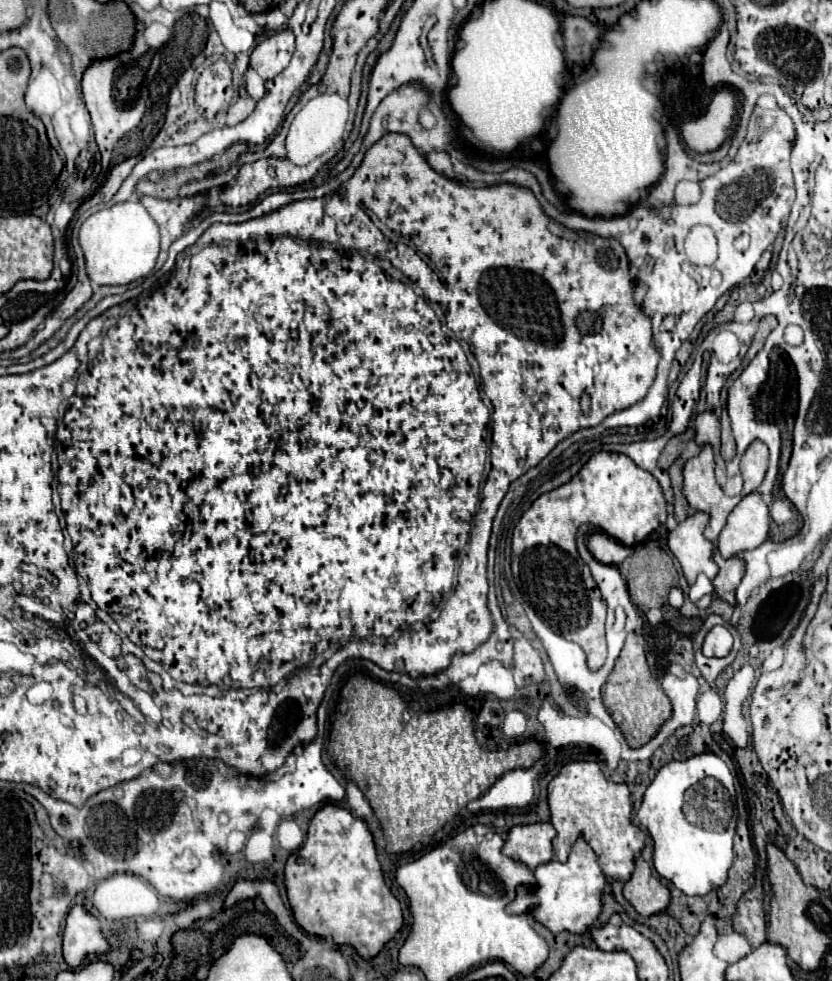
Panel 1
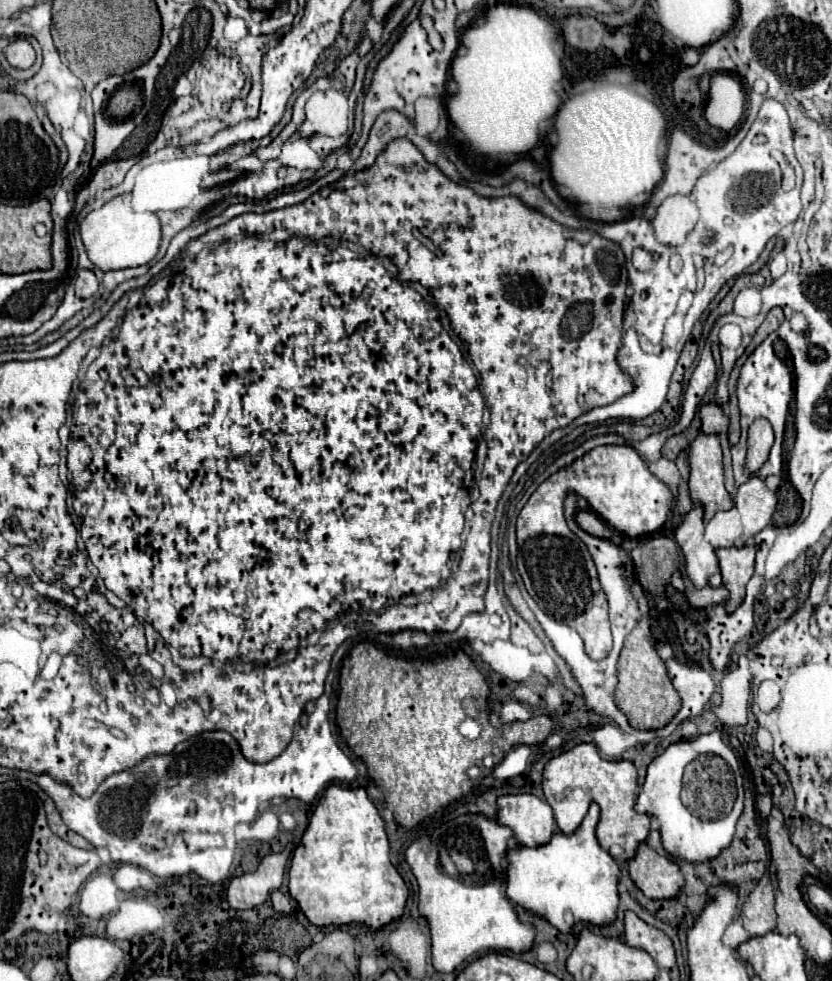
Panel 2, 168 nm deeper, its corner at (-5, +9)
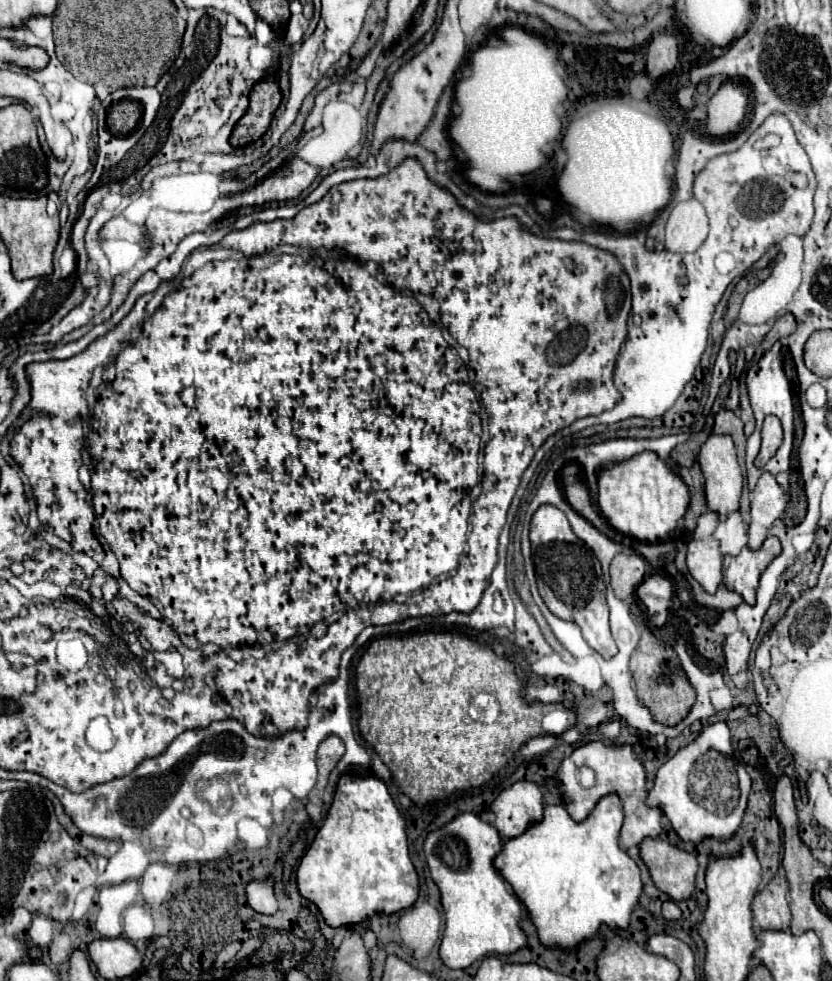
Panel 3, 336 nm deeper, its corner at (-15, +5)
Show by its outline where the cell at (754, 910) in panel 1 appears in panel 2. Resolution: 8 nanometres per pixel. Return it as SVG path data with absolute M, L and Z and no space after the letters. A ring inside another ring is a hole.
M765 874L747 896L741 908L741 920L751 936L761 936L775 930L775 898L769 874Z

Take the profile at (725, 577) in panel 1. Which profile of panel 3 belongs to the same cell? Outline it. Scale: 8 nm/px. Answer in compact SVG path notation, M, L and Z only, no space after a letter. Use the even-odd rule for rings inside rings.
M769 536L759 550L743 548L737 556L723 558L723 582L729 590L743 596L747 604L755 604L755 590L761 574L773 558L781 554L779 538Z

